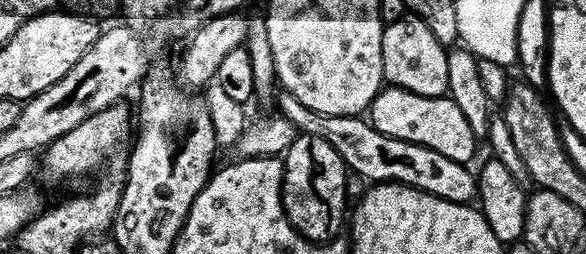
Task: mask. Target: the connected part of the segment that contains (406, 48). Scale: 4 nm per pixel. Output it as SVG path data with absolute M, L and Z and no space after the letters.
M405 17L385 26L382 33L382 69L385 84L401 87L422 97L447 96L447 60L448 51L445 44L440 43L434 33L430 33L426 21Z

